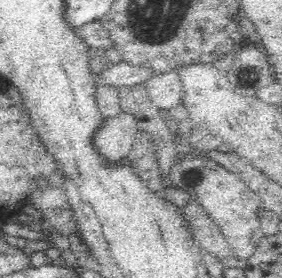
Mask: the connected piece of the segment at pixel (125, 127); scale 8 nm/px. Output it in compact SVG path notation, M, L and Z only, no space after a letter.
M119 113L100 123L93 135L93 144L106 163L119 163L130 155L138 131L133 115Z

